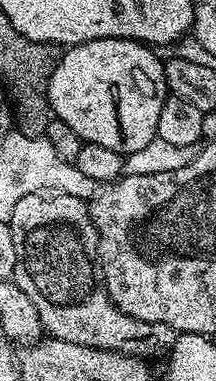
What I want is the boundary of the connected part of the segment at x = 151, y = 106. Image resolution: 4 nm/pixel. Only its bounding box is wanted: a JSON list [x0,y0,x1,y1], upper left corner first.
[48,39,170,157]

